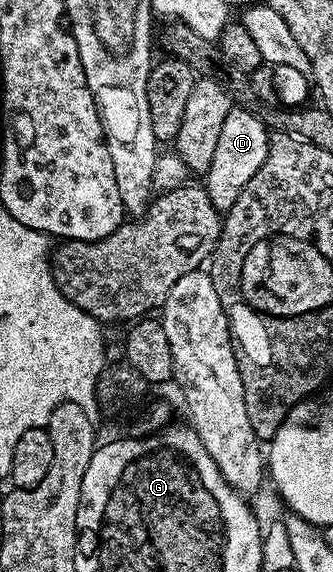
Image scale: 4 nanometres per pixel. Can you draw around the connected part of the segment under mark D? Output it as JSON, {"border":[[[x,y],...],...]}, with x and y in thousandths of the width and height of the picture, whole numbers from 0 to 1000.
{"border":[[[703,184],[700,192],[682,196],[682,210],[670,210],[670,226],[658,229],[658,245],[646,250],[646,273],[634,273],[634,294],[610,306],[613,329],[634,343],[634,357],[646,357],[652,367],[685,371],[706,350],[718,350],[718,336],[742,329],[742,315],[754,315],[754,308],[766,308],[766,301],[790,294],[790,280],[802,280],[808,264],[811,233],[808,222],[775,199],[760,199],[727,185]]]}

